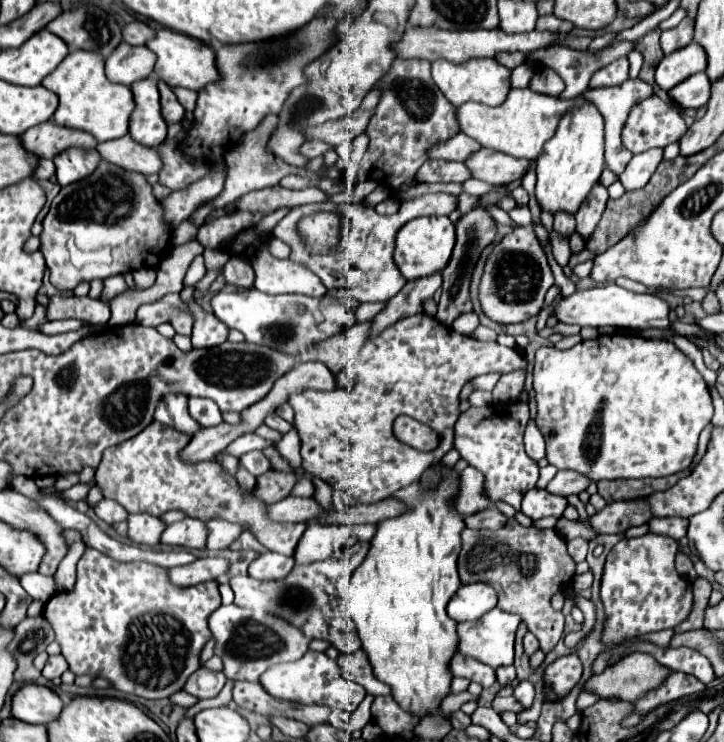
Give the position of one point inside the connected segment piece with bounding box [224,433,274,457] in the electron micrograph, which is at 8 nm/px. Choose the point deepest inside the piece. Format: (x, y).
(246, 443)

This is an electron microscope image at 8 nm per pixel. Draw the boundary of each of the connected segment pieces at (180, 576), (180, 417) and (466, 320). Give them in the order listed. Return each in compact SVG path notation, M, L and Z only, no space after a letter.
M206 557L206 559L196 559L190 565L172 567L172 569L168 569L168 575L170 575L172 583L176 583L180 587L190 587L190 585L198 585L202 581L218 579L220 575L226 575L228 569L230 569L230 563L226 559Z
M176 393L164 395L156 407L154 419L170 427L176 427L186 435L194 435L200 429L200 425L194 419L190 419L190 415L186 413L186 395L176 395Z
M476 313L460 315L460 317L454 321L454 325L452 325L454 331L458 331L458 333L462 333L462 335L468 335L468 337L474 333L476 327L478 327L478 315L476 315Z

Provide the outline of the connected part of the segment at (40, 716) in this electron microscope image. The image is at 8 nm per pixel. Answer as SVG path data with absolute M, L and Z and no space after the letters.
M26 683L12 697L12 717L24 723L48 725L62 711L62 699L48 687Z

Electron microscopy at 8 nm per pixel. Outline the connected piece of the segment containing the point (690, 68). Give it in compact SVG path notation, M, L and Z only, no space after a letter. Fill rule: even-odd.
M696 43L682 47L670 55L664 55L660 65L656 67L656 85L664 91L670 91L674 85L682 83L694 73L706 69L706 53Z

